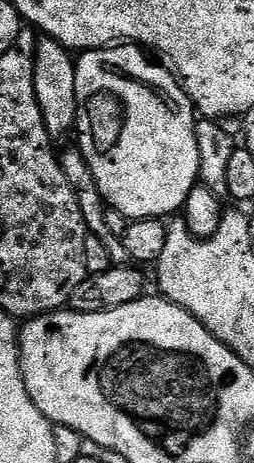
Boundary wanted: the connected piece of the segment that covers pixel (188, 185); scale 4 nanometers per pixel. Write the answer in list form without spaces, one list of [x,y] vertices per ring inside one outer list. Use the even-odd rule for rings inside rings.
[[[113,44],[108,48],[99,50],[84,51],[76,59],[77,71],[75,72],[75,96],[77,97],[77,125],[75,127],[75,139],[81,145],[81,154],[85,157],[85,162],[89,165],[89,174],[93,177],[93,182],[97,185],[97,190],[101,193],[104,204],[110,210],[118,210],[123,212],[123,216],[128,218],[160,218],[168,219],[168,214],[173,214],[182,209],[187,200],[187,196],[193,191],[194,186],[198,185],[198,174],[200,172],[200,154],[199,144],[196,143],[196,126],[198,119],[195,117],[193,103],[190,102],[181,83],[176,77],[170,76],[165,82],[165,90],[169,94],[173,94],[173,110],[169,107],[169,102],[165,98],[160,98],[153,91],[153,86],[157,86],[161,82],[161,74],[157,71],[157,66],[153,62],[149,62],[150,55],[144,49],[138,48],[133,44]]]

